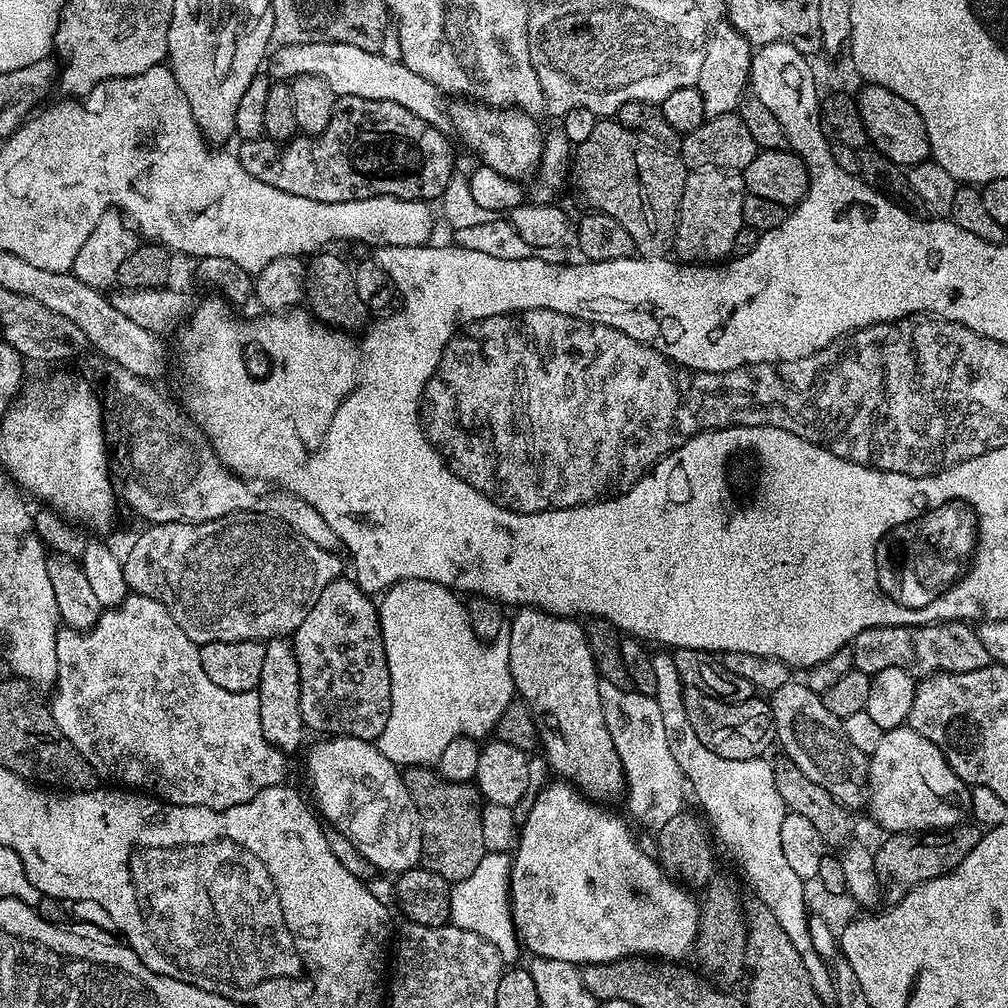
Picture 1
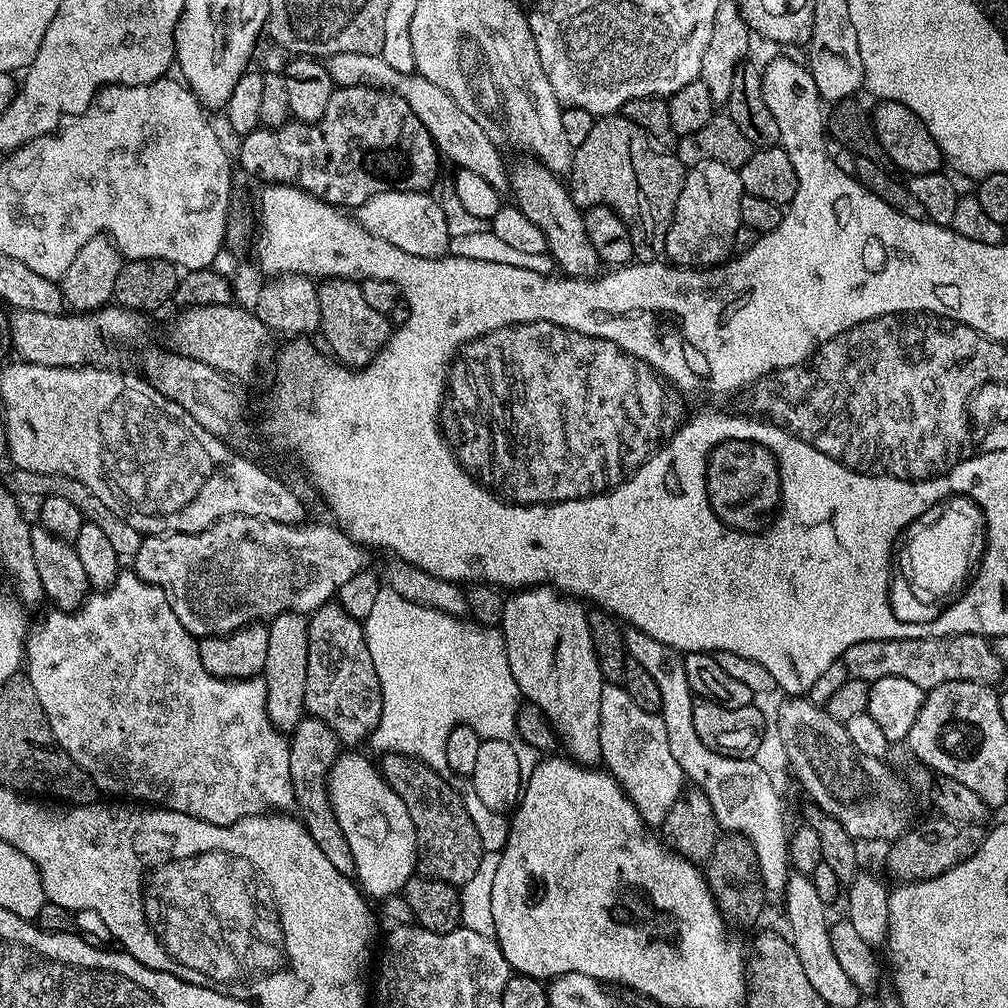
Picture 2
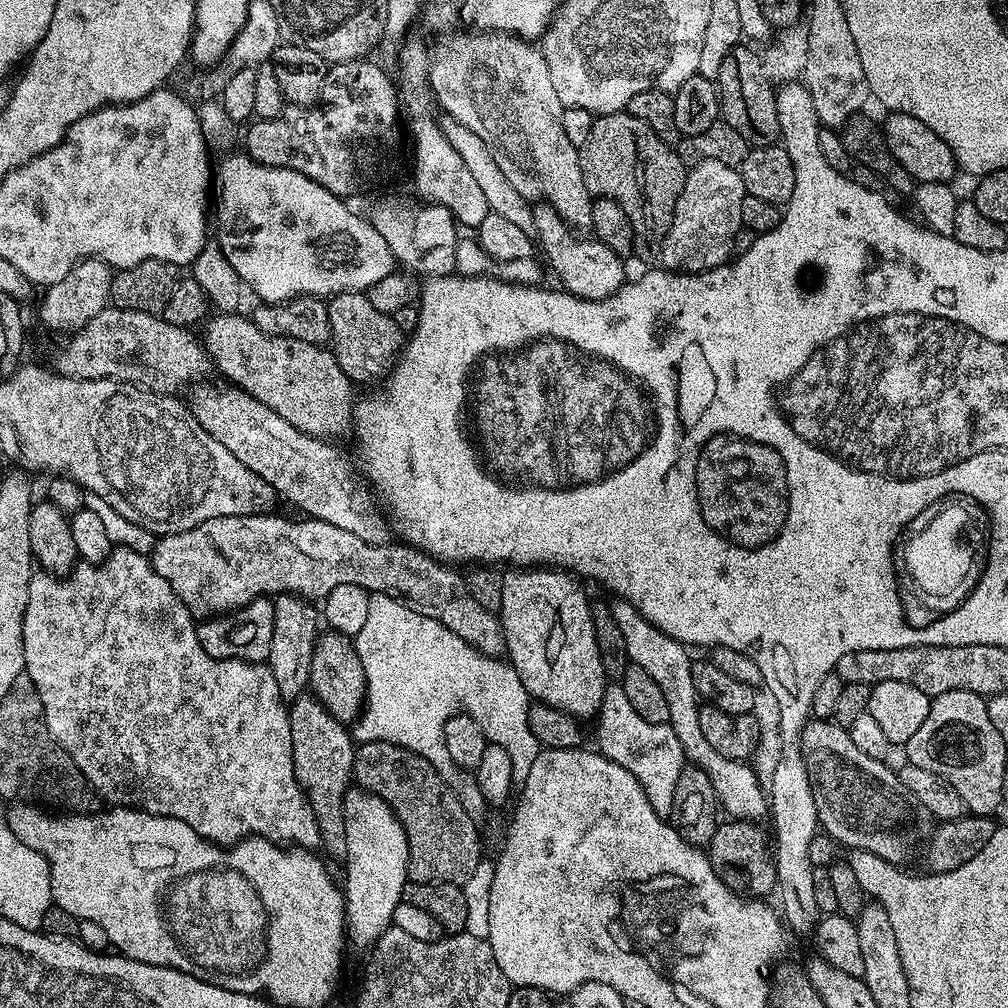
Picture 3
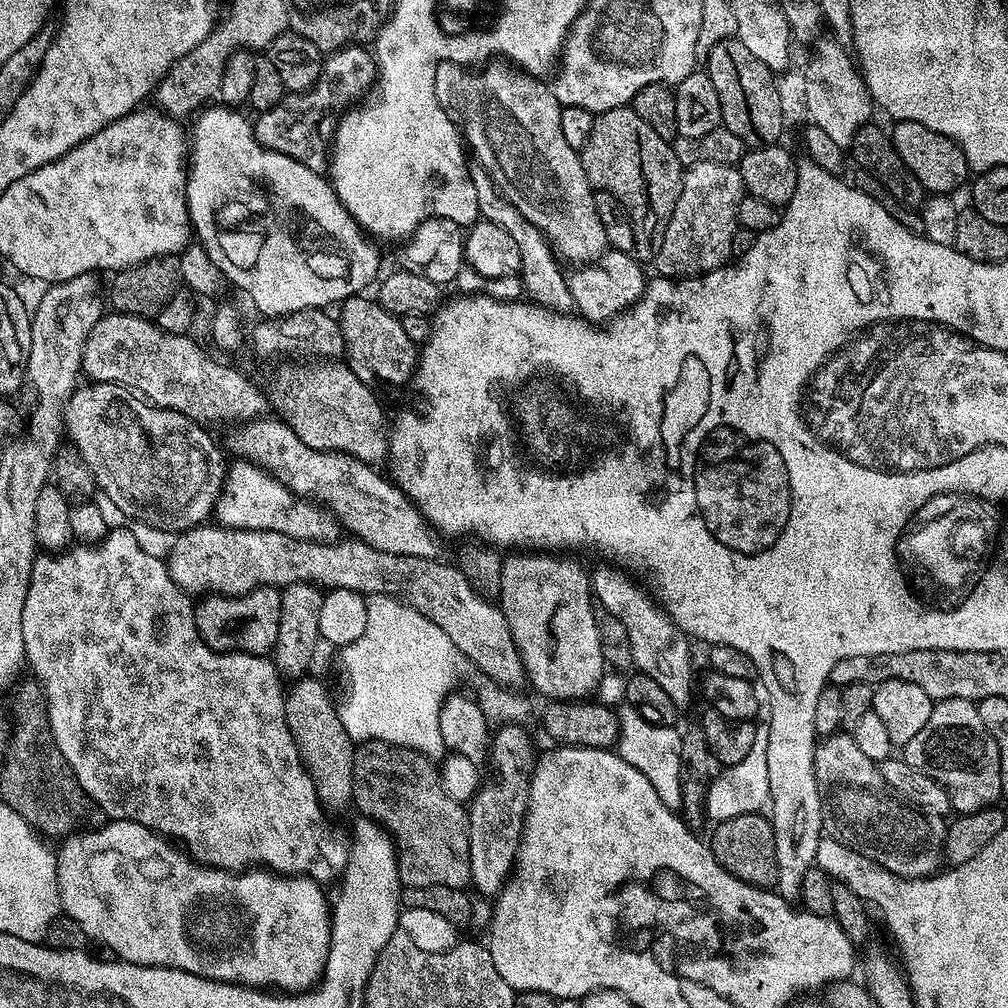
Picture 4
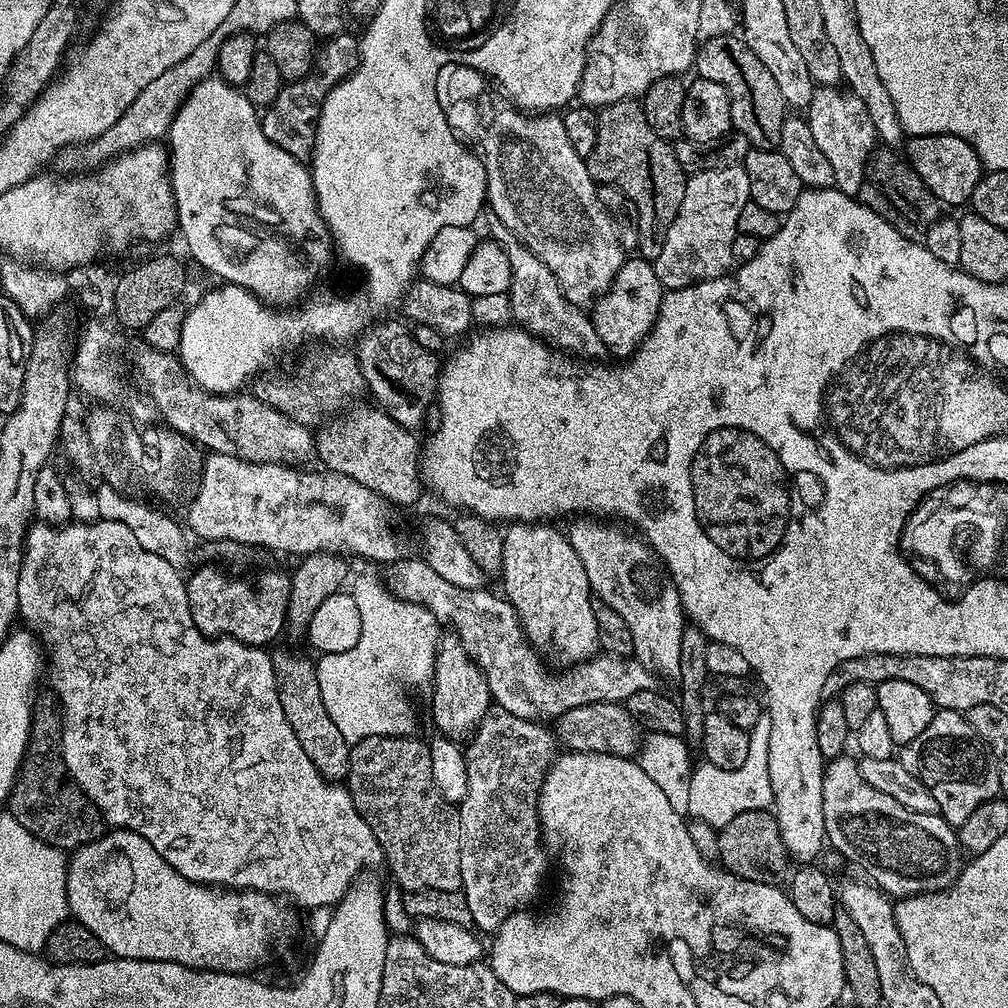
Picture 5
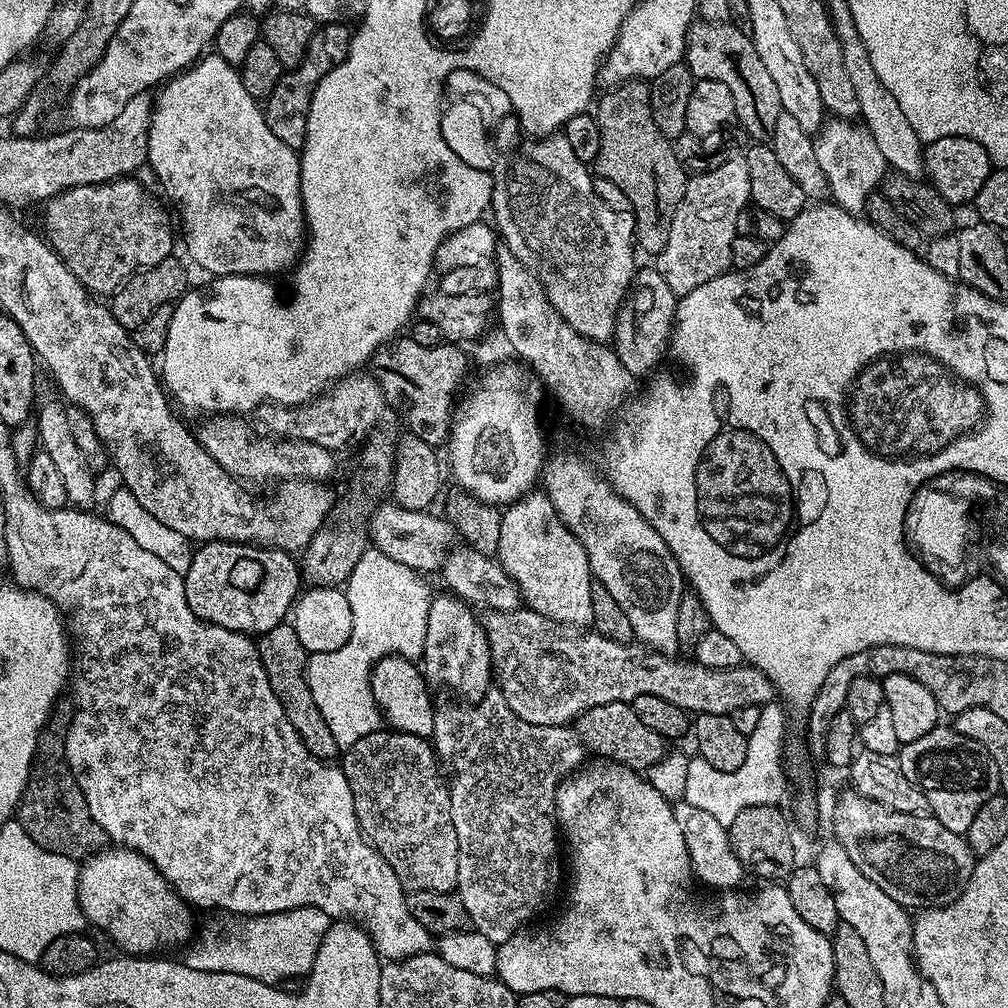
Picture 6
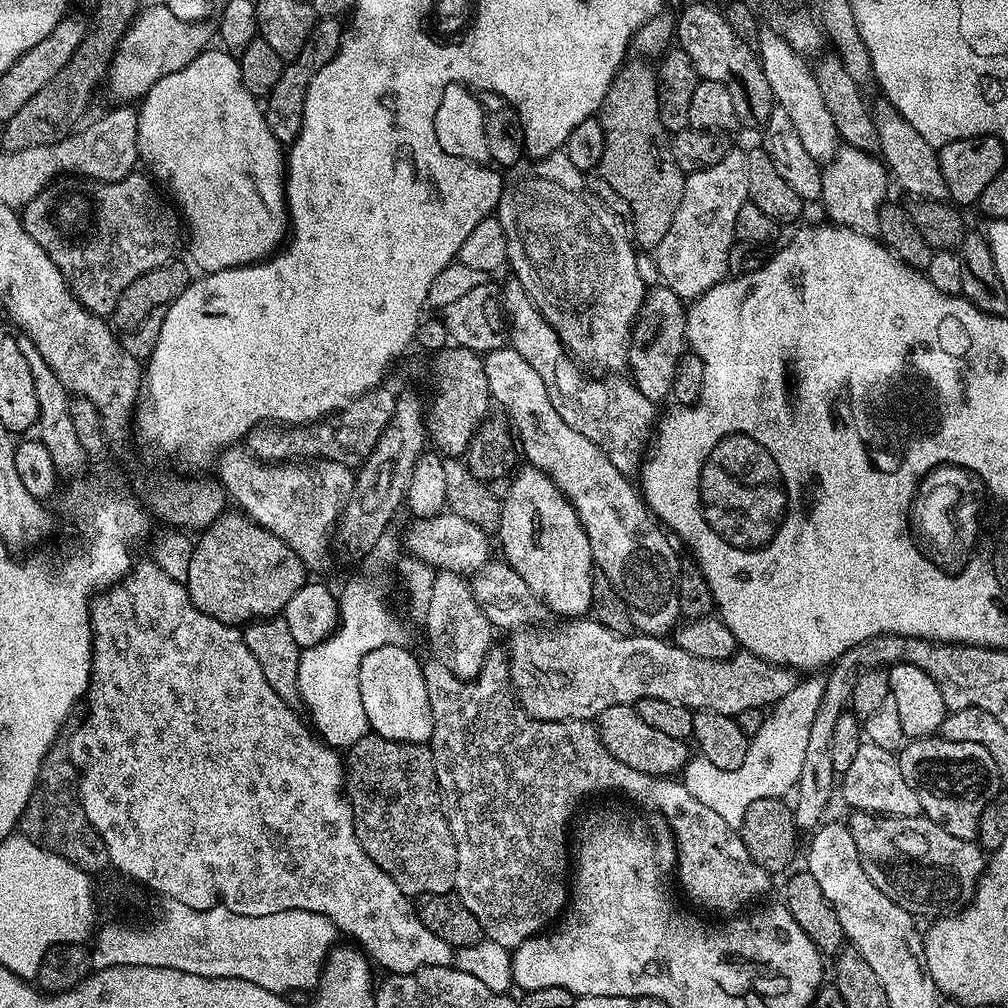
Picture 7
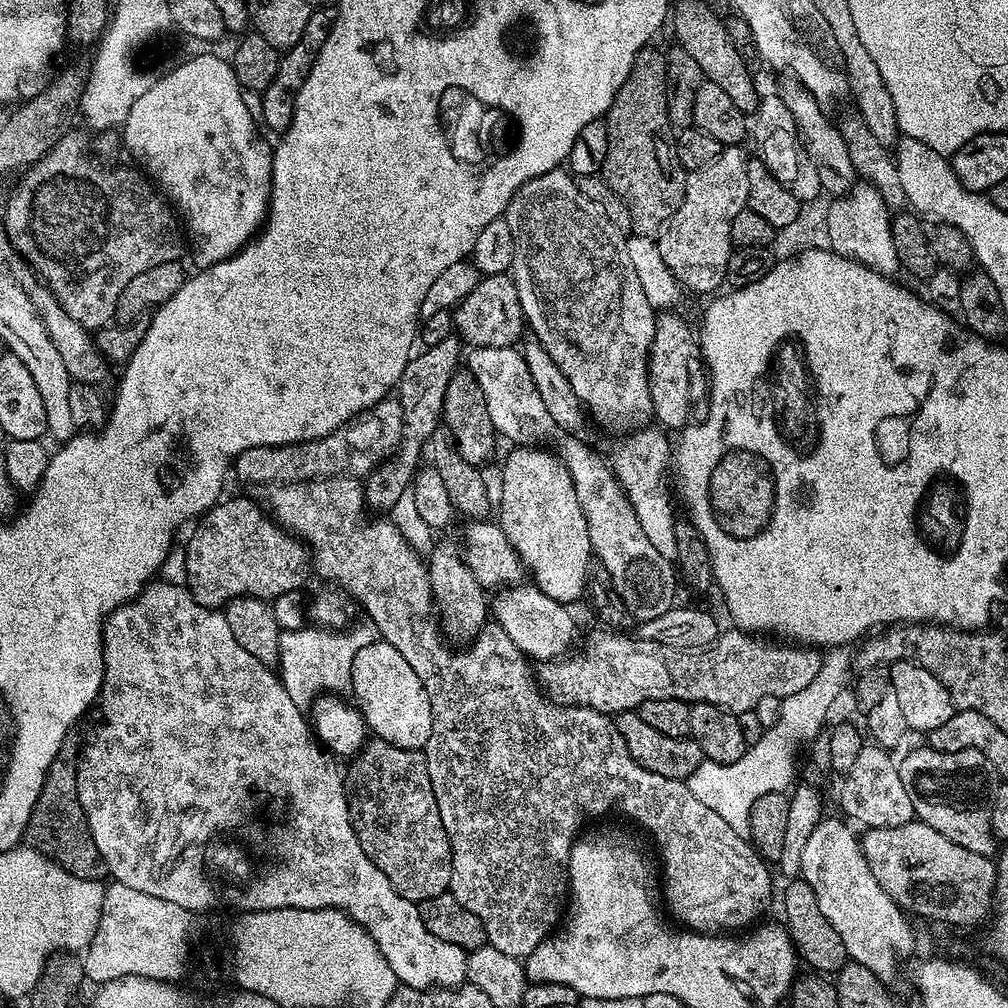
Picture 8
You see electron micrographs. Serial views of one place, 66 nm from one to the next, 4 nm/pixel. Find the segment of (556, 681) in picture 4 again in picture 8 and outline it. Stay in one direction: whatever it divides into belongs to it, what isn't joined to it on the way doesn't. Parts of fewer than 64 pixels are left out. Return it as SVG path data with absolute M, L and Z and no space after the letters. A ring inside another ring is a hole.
M516 446L500 472L498 523L524 564L531 583L568 606L586 592L588 563L594 559L586 514L574 494L572 476L555 451L544 446Z

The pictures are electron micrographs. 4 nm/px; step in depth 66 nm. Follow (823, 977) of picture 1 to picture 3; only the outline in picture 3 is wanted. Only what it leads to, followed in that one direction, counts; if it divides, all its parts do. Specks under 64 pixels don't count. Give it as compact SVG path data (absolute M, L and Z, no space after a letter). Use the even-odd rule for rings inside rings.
M617 599L615 603L611 605L614 622L618 622L618 627L622 629L622 638L626 638L628 659L631 663L642 666L642 670L646 670L646 674L650 674L650 678L658 682L666 703L670 706L668 724L684 747L685 757L708 775L716 791L719 807L723 811L725 808L729 817L753 822L763 821L763 816L765 819L770 812L768 794L762 780L760 784L755 770L751 768L751 763L731 760L718 754L718 750L714 750L714 746L710 746L710 742L706 742L702 734L702 701L694 690L693 657L688 656L689 649L673 636L666 635L658 626L654 626L630 601Z

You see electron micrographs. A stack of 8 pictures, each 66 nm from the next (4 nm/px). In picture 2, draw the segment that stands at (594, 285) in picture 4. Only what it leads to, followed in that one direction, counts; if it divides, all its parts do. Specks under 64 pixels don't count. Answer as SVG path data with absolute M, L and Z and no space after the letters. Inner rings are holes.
M539 162L512 164L508 173L511 195L516 195L515 207L520 208L546 234L548 252L554 264L565 276L592 278L597 275L602 261L594 254L594 246L586 238L584 214L572 200L571 191L559 184L557 177Z

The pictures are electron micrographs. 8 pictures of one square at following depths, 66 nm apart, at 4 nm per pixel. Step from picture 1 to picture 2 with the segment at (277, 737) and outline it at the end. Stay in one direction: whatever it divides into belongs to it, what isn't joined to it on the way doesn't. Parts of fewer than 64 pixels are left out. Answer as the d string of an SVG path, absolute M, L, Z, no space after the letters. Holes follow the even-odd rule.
M283 612L268 624L270 646L262 679L266 682L266 714L279 732L290 734L306 715L306 662L309 617L302 612Z

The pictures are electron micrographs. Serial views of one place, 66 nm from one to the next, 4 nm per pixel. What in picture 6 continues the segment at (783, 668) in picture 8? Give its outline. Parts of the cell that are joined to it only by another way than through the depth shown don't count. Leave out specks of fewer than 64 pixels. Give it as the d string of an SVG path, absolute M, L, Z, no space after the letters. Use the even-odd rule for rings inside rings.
M527 606L516 608L513 612L493 612L491 610L485 611L482 616L483 628L485 634L488 636L489 650L492 656L492 671L494 673L495 683L500 683L500 692L504 695L507 711L514 713L518 718L522 718L522 722L533 724L534 726L558 726L563 724L565 726L571 725L579 716L586 710L590 710L594 706L606 706L606 702L622 702L631 704L634 698L638 698L642 694L655 694L658 698L666 698L666 702L674 702L674 706L684 709L689 714L699 714L705 712L706 714L722 714L729 715L734 710L738 710L742 706L763 706L765 704L773 703L774 697L777 695L777 690L770 682L770 678L766 678L766 674L762 674L762 670L752 667L751 664L745 662L739 664L736 668L730 670L714 670L707 668L695 662L680 660L684 658L673 658L665 656L662 652L654 652L651 648L644 647L639 642L630 644L623 644L622 642L614 642L610 638L600 636L595 630L584 630L579 634L572 634L576 636L567 636L565 629L554 623L553 620L548 620L542 614L533 612Z

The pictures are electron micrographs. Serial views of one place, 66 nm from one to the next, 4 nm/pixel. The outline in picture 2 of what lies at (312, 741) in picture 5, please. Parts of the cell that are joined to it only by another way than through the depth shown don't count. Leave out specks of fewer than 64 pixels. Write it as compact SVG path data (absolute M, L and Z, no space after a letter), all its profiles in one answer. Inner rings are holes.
M305 715L292 733L288 741L290 750L290 782L294 790L295 811L307 828L310 838L318 845L318 850L326 854L326 858L338 870L338 874L352 876L356 866L350 854L350 842L346 842L346 834L342 834L342 826L338 826L338 818L334 818L332 803L328 797L328 771L333 768L342 751L342 741L336 737L334 730L326 726L318 718ZM300 811L300 812L299 812Z

